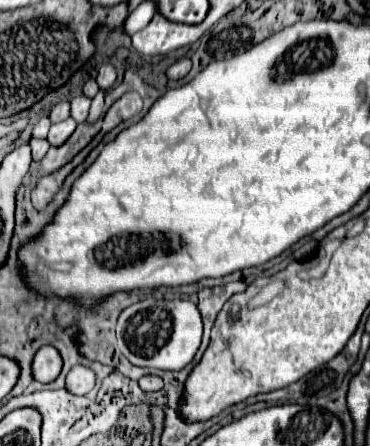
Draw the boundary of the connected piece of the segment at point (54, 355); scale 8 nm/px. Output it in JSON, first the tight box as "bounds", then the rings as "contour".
{"bounds":[32,345,62,383],"contour":[[[44,345],[42,349],[38,349],[32,365],[34,379],[38,379],[40,383],[50,383],[58,377],[60,369],[62,369],[62,357],[58,349],[54,349],[52,345]]]}

